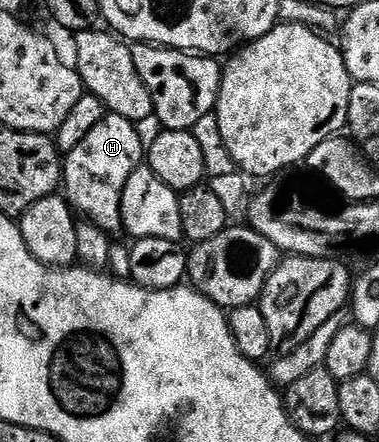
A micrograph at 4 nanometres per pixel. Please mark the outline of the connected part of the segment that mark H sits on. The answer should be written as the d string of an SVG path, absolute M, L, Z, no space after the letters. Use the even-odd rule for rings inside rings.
M107 112L100 123L88 131L86 138L78 146L72 147L72 151L64 157L66 200L83 218L98 225L109 235L123 232L121 197L124 195L124 183L128 183L132 171L144 165L144 141L142 145L138 129L135 122Z

